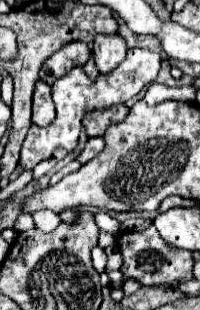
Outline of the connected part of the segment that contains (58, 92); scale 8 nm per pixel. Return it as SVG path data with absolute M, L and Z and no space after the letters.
M129 49L125 61L109 75L99 75L97 81L91 81L85 73L83 67L75 67L69 71L69 75L57 79L53 83L53 101L57 107L57 117L47 125L47 127L37 127L33 125L25 137L23 149L21 149L21 159L19 165L23 169L33 169L37 163L49 159L57 147L65 147L67 151L73 151L77 147L79 131L81 131L81 119L85 107L111 107L117 103L127 103L133 95L137 95L143 87L155 81L159 69L161 69L161 53L149 51L149 49Z

